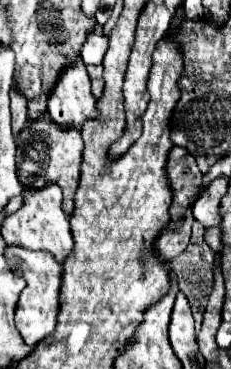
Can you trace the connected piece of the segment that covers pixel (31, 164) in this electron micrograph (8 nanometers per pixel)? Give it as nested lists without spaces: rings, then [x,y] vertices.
[[[40,118],[38,122],[28,122],[28,128],[16,140],[16,166],[18,180],[24,188],[46,188],[50,184],[58,184],[64,192],[64,212],[70,216],[74,212],[74,194],[80,178],[82,164],[82,138],[74,128],[62,130],[54,126],[48,118]]]

